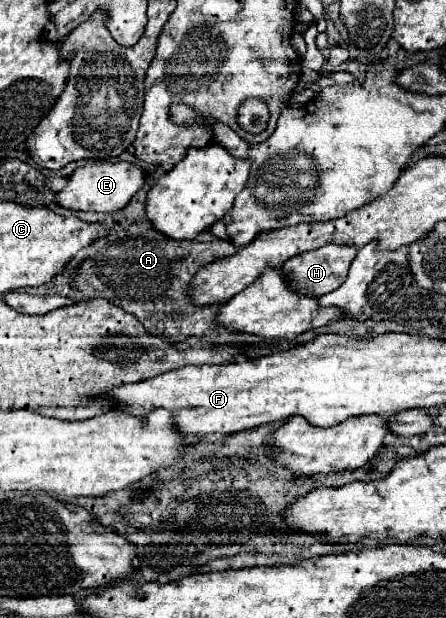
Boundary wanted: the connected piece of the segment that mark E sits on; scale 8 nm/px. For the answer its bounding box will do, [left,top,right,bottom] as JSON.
[55,160,145,212]

